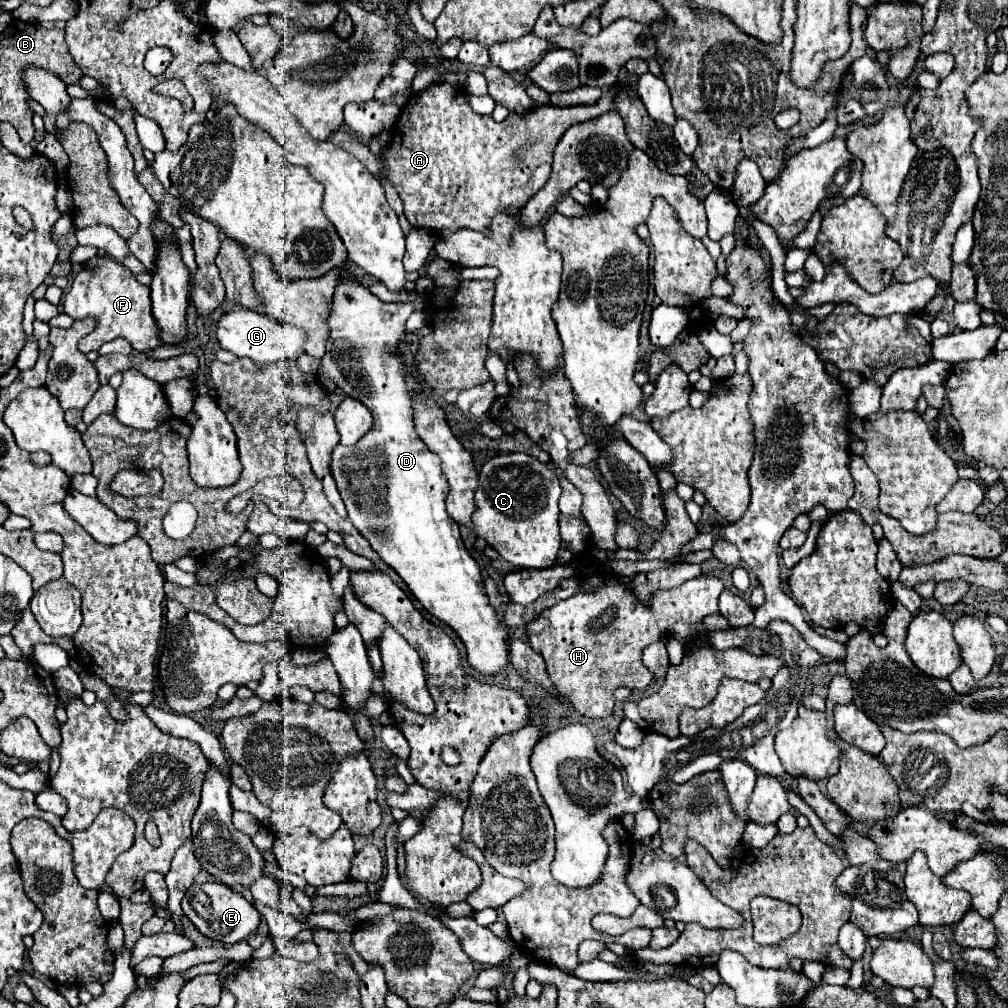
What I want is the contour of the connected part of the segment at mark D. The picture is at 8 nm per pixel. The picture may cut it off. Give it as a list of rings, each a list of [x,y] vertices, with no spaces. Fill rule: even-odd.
[[[342,273],[332,297],[332,313],[328,317],[330,337],[326,343],[326,355],[320,361],[320,375],[332,379],[344,395],[362,401],[372,417],[372,429],[352,447],[336,445],[332,451],[332,475],[348,511],[348,519],[360,531],[372,549],[388,563],[408,585],[418,603],[444,625],[448,625],[464,643],[468,665],[482,675],[498,675],[510,663],[510,631],[502,627],[502,617],[490,605],[482,573],[478,563],[466,551],[458,523],[446,513],[444,501],[448,483],[442,475],[440,459],[422,443],[414,431],[414,411],[410,411],[410,393],[406,391],[406,367],[396,357],[400,343],[406,335],[406,319],[412,311],[422,311],[424,293],[416,303],[384,303],[368,287],[358,283],[352,273]]]

